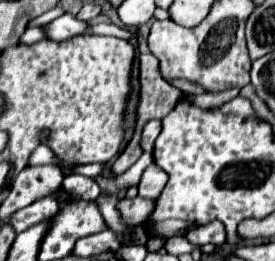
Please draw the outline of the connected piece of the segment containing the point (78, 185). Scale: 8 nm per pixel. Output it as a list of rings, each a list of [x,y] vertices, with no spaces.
[[[65,175],[63,189],[75,199],[97,199],[101,195],[97,183],[91,177],[83,177],[83,175]]]

